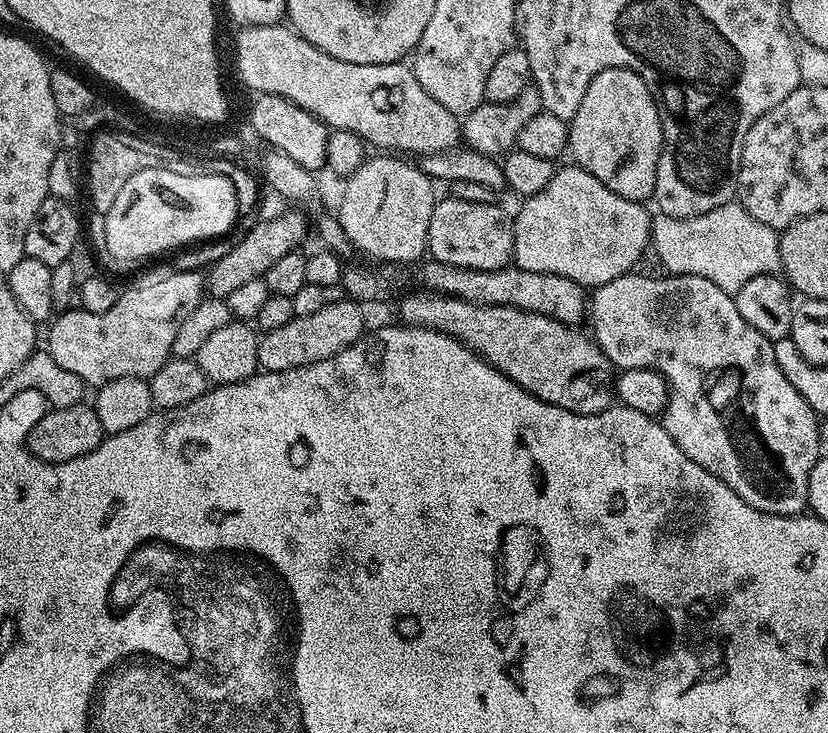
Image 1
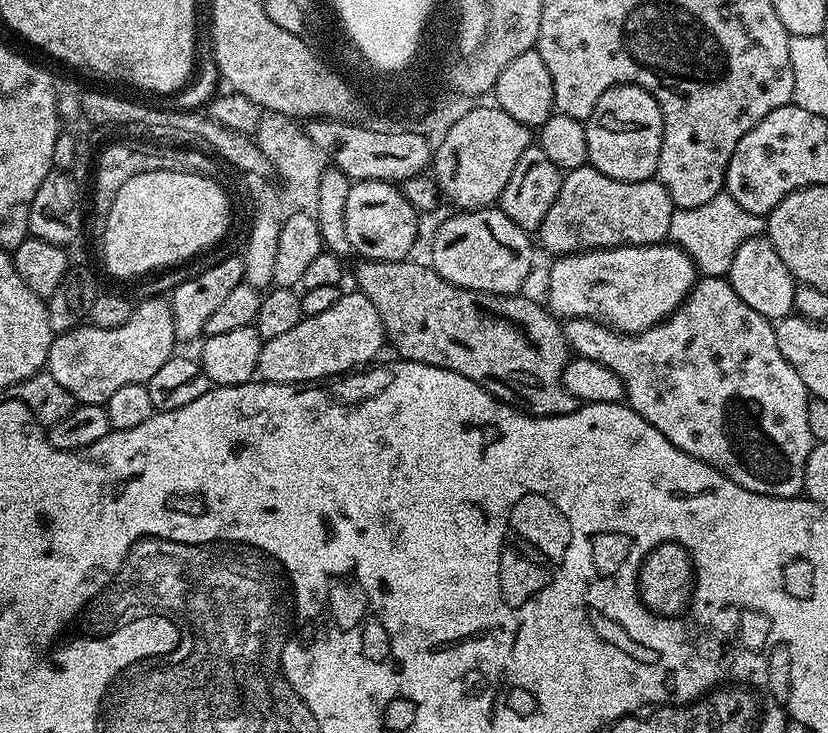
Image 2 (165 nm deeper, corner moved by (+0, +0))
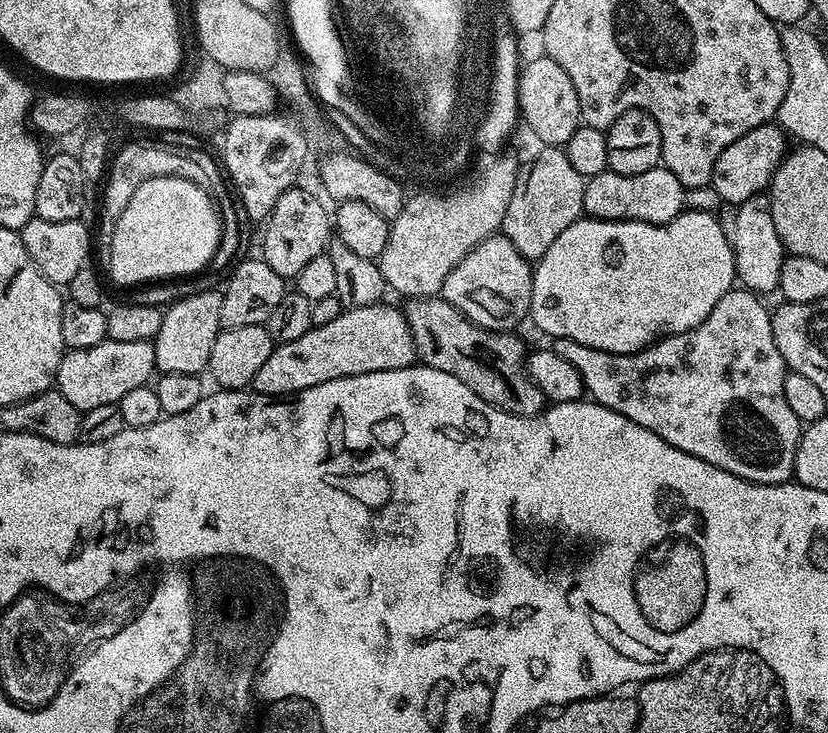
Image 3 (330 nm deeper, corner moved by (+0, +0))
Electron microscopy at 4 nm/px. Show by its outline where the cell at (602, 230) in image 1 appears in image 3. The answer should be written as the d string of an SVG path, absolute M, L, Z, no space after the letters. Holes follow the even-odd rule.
M657 166L643 174L618 174L606 171L587 177L584 185L584 212L594 220L637 220L647 224L665 224L685 211L686 189L670 170Z

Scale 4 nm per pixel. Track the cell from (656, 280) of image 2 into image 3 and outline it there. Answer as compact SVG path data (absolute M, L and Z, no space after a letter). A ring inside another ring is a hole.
M685 210L665 224L647 224L637 220L594 220L581 218L576 220L557 240L550 245L550 250L541 260L535 261L532 273L532 311L531 323L536 323L548 338L570 338L574 342L582 342L582 346L590 346L594 350L613 352L614 354L630 354L640 352L644 348L663 340L666 336L677 336L686 330L694 330L718 306L718 302L727 292L731 292L736 279L736 262L732 253L732 242L729 233L720 225L720 220L712 212Z

